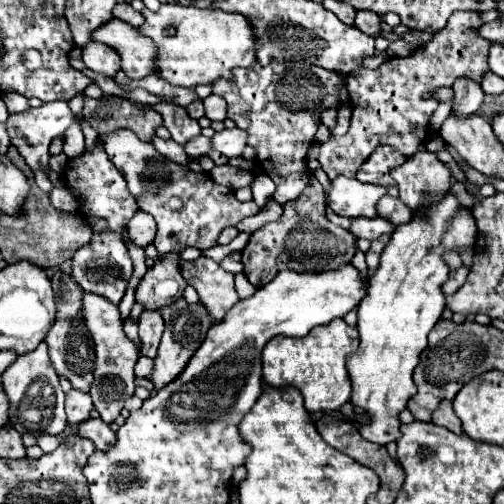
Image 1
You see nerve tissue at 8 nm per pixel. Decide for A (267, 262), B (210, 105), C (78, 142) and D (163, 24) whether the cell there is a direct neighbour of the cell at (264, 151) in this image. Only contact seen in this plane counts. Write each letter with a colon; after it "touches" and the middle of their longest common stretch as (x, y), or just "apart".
A: touches (301, 191)
B: touches (223, 100)
C: apart
D: touches (232, 73)

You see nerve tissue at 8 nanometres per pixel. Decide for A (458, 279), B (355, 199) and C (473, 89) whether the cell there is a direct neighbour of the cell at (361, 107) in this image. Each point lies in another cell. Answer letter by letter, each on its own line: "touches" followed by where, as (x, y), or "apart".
A: apart
B: touches (343, 176)
C: touches (466, 77)

